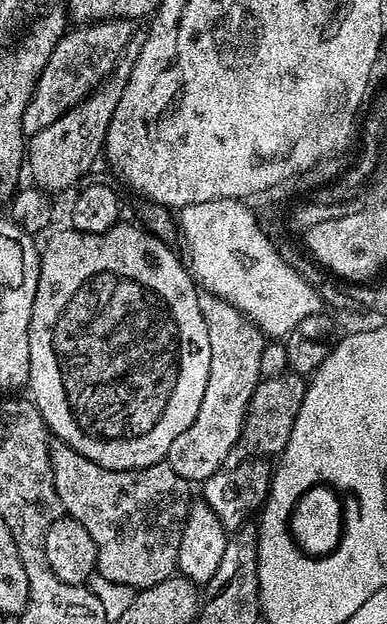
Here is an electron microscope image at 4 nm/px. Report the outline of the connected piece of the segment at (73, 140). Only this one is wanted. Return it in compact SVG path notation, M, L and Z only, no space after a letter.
M131 33L120 60L114 65L114 71L105 78L102 85L92 91L80 104L64 112L60 120L52 120L52 124L48 124L44 132L29 135L28 174L34 177L33 185L37 189L55 192L54 190L66 190L69 186L77 187L83 181L81 178L93 168L94 161L103 157L106 133L116 112L116 104L120 104L124 88L128 88L132 68L140 56L140 48L144 48L145 39L145 33Z

